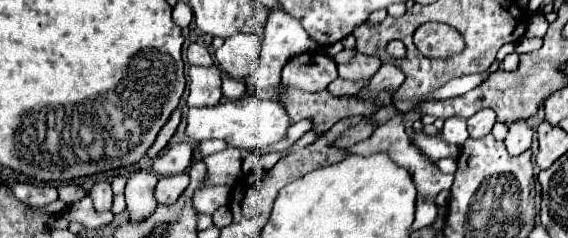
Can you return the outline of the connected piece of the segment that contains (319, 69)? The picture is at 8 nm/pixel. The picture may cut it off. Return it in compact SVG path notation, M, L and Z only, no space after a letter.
M324 53L299 55L283 67L283 85L311 93L327 89L327 85L336 78L337 64Z

